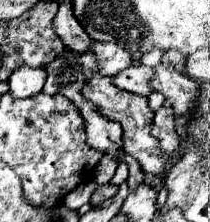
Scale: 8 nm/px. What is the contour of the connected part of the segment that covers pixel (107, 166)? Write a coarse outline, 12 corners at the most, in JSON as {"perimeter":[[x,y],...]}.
{"perimeter":[[103,156],[97,170],[95,182],[109,184],[117,162]]}

